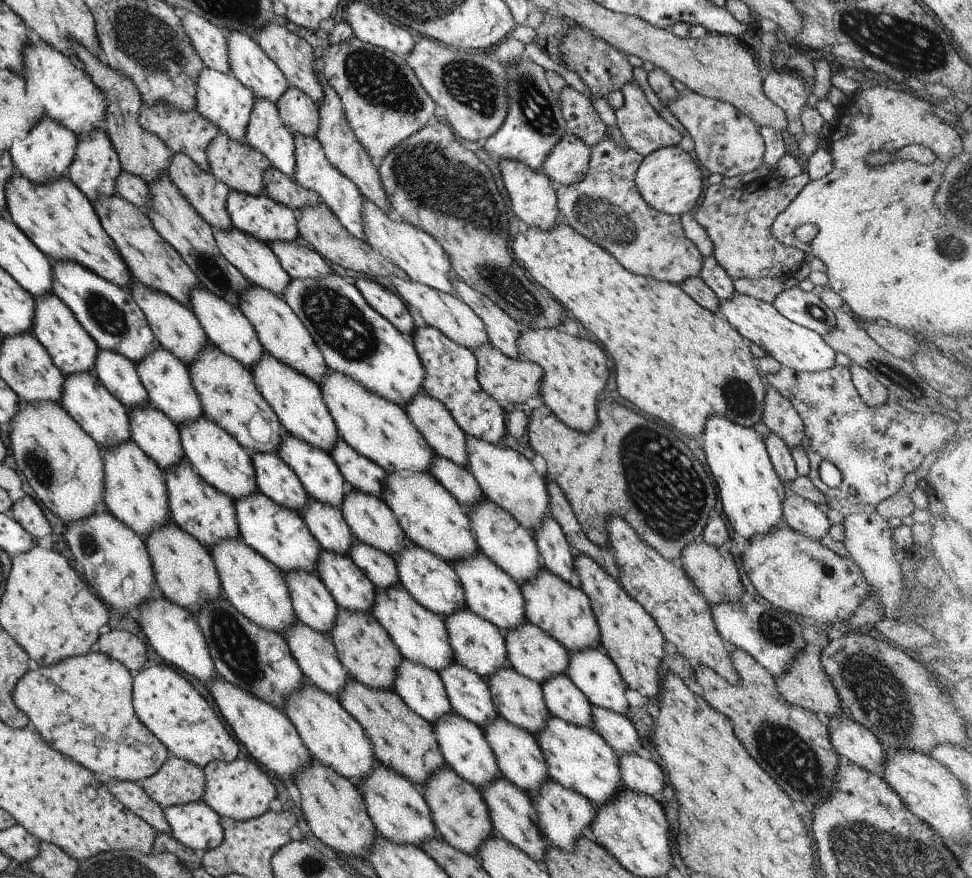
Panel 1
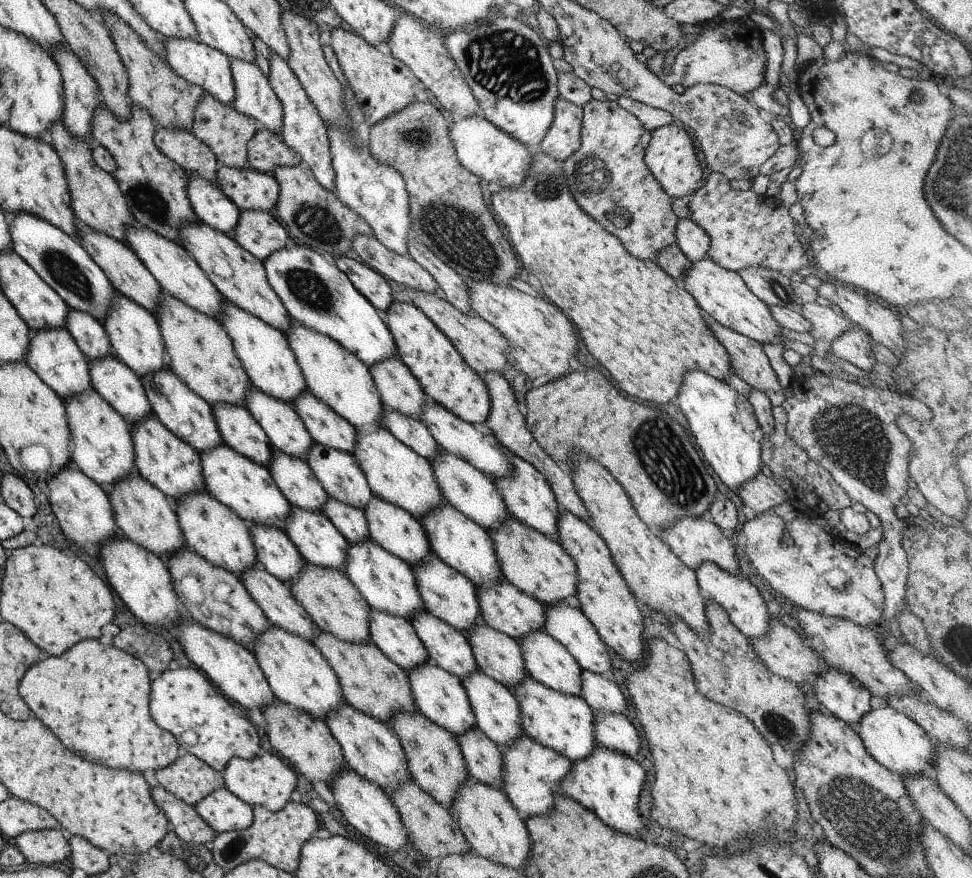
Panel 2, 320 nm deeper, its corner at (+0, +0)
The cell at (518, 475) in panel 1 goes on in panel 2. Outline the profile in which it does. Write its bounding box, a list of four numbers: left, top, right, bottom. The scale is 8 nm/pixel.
[419,399,511,479]

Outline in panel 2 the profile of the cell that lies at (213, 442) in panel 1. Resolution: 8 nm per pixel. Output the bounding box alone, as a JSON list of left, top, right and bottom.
[140,368,223,452]

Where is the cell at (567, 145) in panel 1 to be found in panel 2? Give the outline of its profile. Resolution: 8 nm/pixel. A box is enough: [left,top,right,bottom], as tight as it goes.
[536,96,582,162]

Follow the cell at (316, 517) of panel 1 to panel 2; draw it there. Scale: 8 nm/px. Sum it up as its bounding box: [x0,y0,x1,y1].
[268,447,327,512]

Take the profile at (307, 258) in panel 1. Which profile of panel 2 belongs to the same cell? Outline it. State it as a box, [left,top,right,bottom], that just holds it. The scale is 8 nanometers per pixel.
[231,209,289,261]

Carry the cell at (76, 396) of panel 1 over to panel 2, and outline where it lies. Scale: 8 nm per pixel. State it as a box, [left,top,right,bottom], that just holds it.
[24,327,93,400]

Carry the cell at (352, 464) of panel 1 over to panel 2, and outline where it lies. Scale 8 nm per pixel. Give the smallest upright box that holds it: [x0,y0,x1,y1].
[291,388,356,456]

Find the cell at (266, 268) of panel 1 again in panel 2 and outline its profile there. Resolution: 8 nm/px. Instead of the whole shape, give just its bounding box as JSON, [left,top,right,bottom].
[186,175,240,236]

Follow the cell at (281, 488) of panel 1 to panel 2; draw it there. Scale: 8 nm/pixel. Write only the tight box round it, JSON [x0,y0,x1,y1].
[210,403,271,468]

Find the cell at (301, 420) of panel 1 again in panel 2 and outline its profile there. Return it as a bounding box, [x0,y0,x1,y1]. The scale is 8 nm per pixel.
[219,298,306,404]

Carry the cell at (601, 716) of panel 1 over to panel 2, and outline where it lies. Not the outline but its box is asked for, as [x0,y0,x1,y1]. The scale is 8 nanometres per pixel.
[579,669,625,713]

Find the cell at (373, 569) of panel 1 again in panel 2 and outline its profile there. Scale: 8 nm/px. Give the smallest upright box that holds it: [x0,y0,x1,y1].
[322,496,369,544]

